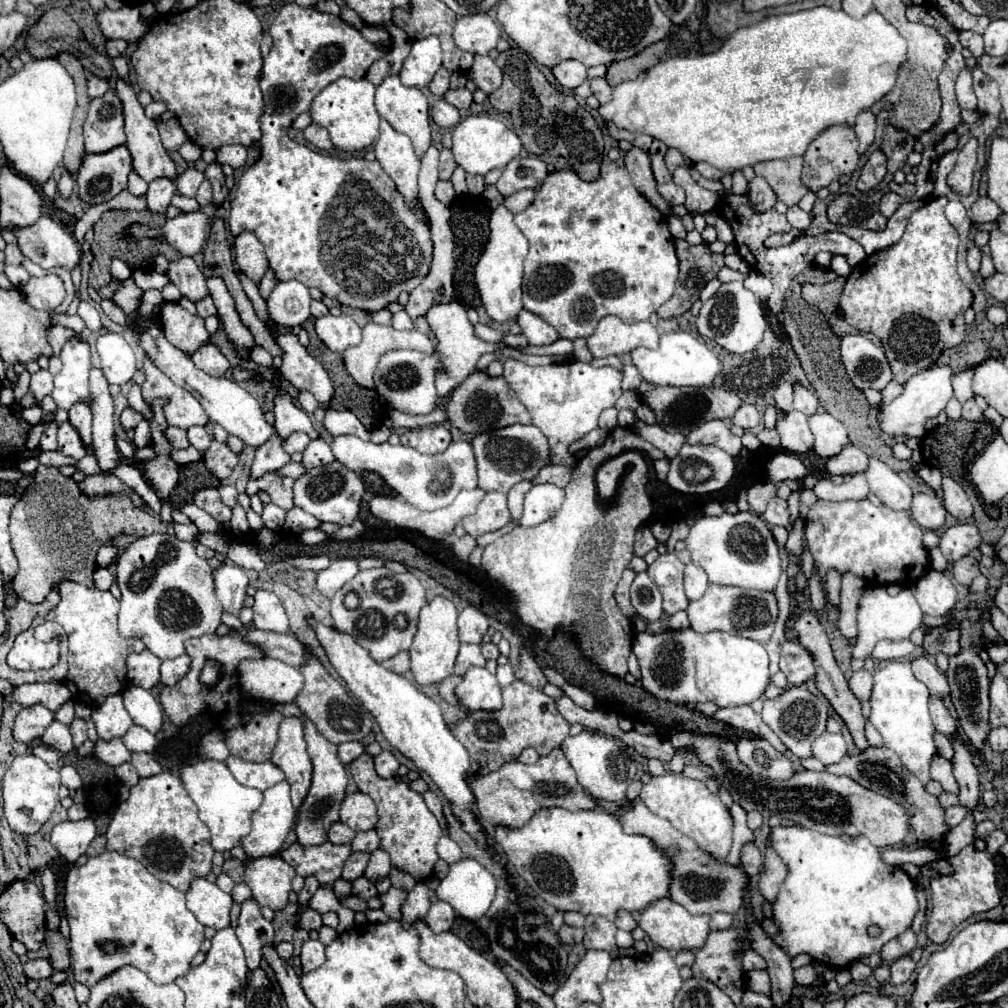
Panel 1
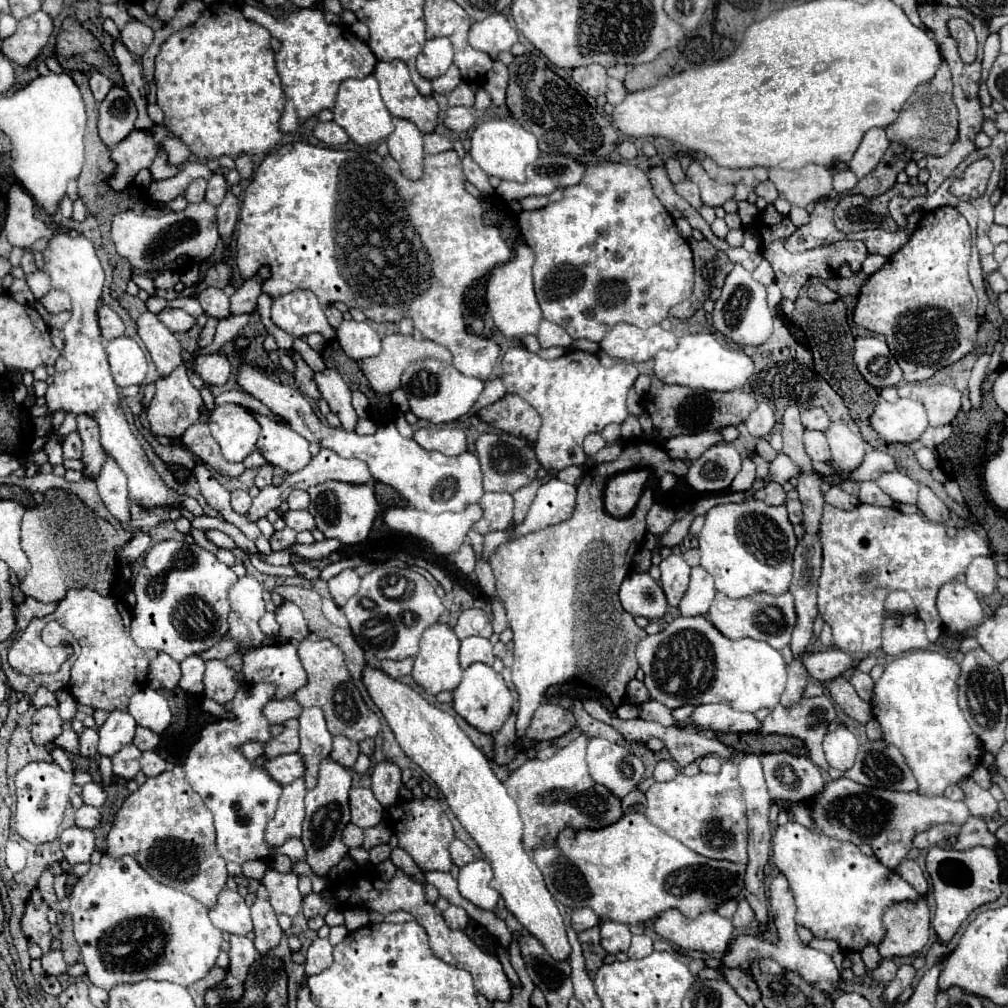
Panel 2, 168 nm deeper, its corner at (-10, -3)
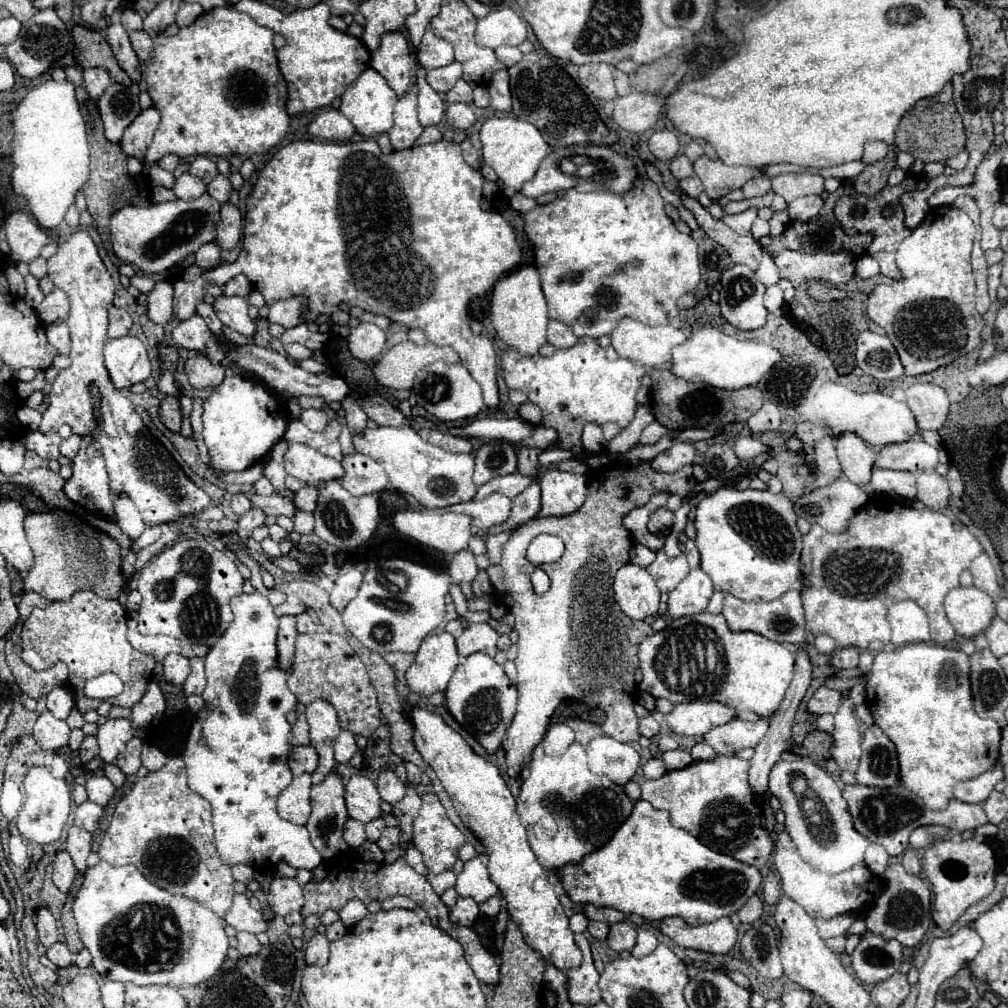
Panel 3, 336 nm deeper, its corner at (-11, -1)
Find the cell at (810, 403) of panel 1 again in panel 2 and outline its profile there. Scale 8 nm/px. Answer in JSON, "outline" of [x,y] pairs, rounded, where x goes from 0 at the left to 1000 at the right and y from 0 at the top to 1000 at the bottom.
{"outline":[[[804,404],[796,408],[796,422],[800,426],[813,426],[817,428],[823,422],[823,414],[815,404]]]}

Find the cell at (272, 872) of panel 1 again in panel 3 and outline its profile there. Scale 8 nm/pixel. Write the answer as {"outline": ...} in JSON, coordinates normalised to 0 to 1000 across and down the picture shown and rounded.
{"outline":[[[273,870],[267,884],[265,884],[265,896],[273,908],[283,910],[289,904],[299,904],[303,894],[301,894],[299,880],[293,872]]]}

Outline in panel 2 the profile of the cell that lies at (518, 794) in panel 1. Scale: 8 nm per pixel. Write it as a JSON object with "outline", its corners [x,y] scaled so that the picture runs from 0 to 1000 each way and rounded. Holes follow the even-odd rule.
{"outline":[[[575,729],[573,733],[558,741],[550,751],[542,755],[524,753],[518,761],[508,765],[506,771],[500,775],[500,781],[514,797],[516,811],[520,814],[522,844],[528,844],[534,838],[544,838],[546,834],[550,836],[552,826],[562,818],[567,818],[569,822],[579,822],[579,820],[593,822],[617,811],[615,793],[611,793],[601,781],[589,777],[587,771],[583,769],[583,761],[579,755],[581,737],[583,731]],[[581,787],[583,787],[583,797],[581,797]],[[534,822],[540,822],[540,828],[534,828]]]}

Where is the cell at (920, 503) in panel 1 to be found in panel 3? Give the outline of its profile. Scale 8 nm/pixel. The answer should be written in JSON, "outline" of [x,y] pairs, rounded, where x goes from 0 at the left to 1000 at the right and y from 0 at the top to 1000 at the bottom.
{"outline":[[[916,467],[910,469],[910,495],[928,507],[936,507],[941,501],[941,479],[936,471],[928,467]]]}

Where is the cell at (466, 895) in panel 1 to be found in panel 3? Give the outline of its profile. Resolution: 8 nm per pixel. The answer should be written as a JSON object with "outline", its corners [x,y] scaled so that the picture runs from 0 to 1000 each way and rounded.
{"outline":[[[475,846],[473,850],[461,856],[459,866],[453,870],[451,882],[457,890],[467,890],[473,896],[479,896],[485,890],[495,886],[493,878],[483,868],[483,848],[481,846]]]}

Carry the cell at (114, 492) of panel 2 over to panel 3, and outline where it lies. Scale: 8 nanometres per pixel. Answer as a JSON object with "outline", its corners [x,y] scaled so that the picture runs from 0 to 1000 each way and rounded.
{"outline":[[[114,493],[114,513],[120,527],[130,535],[136,535],[146,525],[128,493]]]}

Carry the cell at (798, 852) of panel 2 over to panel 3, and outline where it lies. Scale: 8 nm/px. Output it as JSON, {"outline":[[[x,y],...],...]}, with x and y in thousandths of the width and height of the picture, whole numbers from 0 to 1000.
{"outline":[[[781,824],[773,826],[769,834],[767,858],[773,864],[779,888],[793,896],[805,910],[828,910],[832,906],[844,906],[844,902],[862,902],[878,882],[878,874],[866,868],[858,856],[852,856],[848,862],[836,864],[832,868],[818,868],[807,862],[793,850],[793,844],[789,842],[785,830],[781,830]]]}

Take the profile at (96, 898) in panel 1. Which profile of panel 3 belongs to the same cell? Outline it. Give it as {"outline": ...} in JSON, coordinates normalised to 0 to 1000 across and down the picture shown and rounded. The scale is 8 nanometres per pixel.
{"outline":[[[98,854],[94,860],[88,860],[84,864],[82,878],[74,888],[72,908],[76,914],[78,930],[92,947],[92,959],[106,973],[186,979],[211,969],[225,951],[227,932],[221,922],[223,914],[213,910],[213,906],[209,906],[209,902],[205,902],[203,898],[152,878],[140,868],[138,862],[134,862],[134,858],[114,860],[106,858],[106,854]]]}

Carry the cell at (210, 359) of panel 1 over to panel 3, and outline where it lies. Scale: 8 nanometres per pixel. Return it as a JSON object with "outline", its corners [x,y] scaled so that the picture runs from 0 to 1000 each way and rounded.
{"outline":[[[201,352],[188,354],[184,358],[184,368],[186,368],[188,380],[193,386],[201,386],[201,384],[213,386],[223,376],[221,362],[213,362],[213,358],[205,358],[205,354],[201,354]]]}

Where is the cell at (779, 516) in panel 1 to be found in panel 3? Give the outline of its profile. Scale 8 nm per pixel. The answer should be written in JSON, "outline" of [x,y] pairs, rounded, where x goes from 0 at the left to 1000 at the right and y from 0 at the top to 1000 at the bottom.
{"outline":[[[832,473],[824,481],[793,493],[789,497],[789,509],[803,519],[814,521],[822,529],[832,529],[860,495],[860,489],[852,481],[844,479],[840,473]]]}

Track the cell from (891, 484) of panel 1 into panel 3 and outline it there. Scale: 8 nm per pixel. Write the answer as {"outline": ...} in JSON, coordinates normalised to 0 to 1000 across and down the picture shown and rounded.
{"outline":[[[866,465],[864,477],[858,481],[860,489],[890,489],[898,495],[908,495],[908,471],[902,467]]]}

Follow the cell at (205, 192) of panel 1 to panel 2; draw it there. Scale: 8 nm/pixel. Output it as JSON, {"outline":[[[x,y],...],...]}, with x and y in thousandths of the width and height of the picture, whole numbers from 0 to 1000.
{"outline":[[[212,172],[210,176],[208,176],[208,180],[206,180],[206,188],[204,188],[204,199],[208,201],[208,203],[218,203],[220,201],[220,197],[222,197],[222,193],[224,193],[224,189],[226,189],[226,184],[224,184],[224,178],[222,178],[222,174],[216,174],[216,172]]]}

